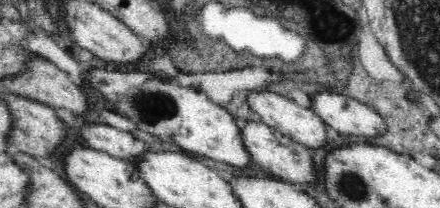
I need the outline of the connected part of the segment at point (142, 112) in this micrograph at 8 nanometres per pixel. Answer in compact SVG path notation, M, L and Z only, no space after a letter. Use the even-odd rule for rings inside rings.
M93 68L85 74L86 84L117 108L119 114L135 122L137 128L159 136L165 142L175 142L183 150L205 158L245 168L252 164L242 141L241 123L225 107L211 100L200 89L180 86L171 79L159 79L151 72L135 70L107 70Z

